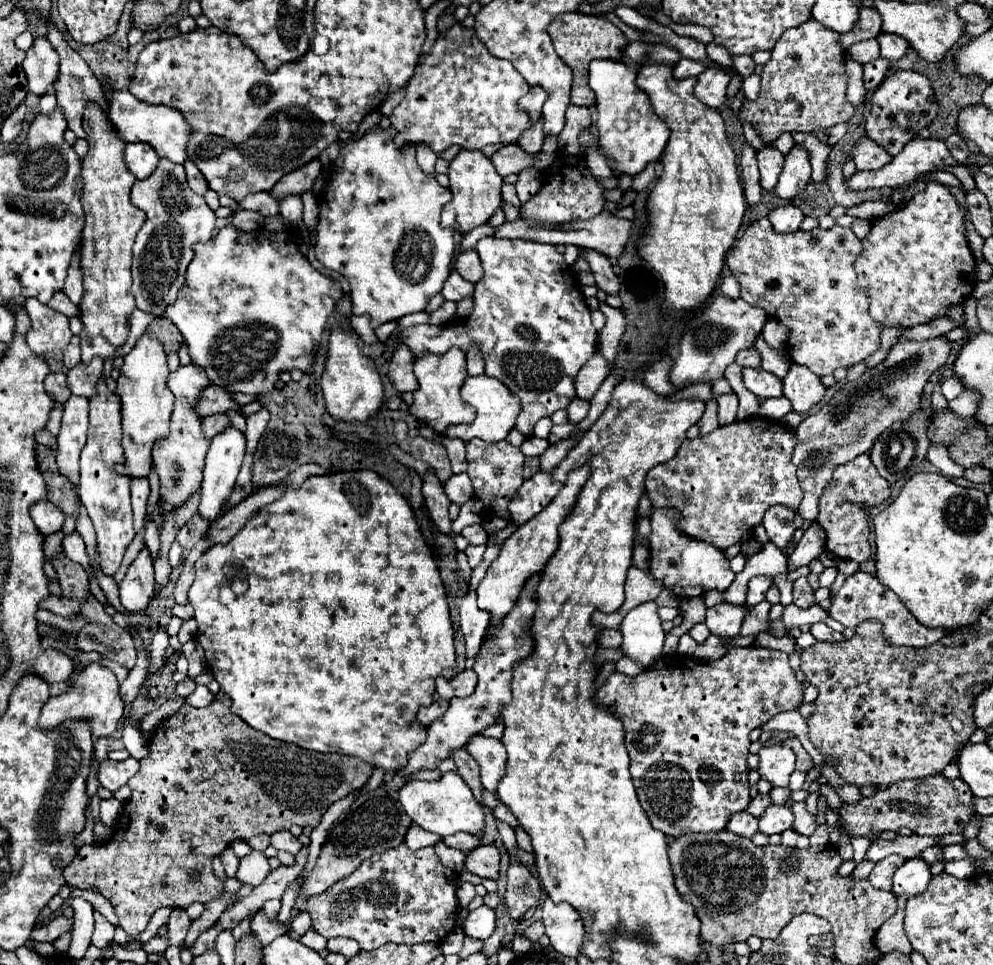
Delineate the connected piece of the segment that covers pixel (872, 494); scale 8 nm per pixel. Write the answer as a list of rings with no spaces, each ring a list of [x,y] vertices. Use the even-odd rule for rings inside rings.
[[[860,454],[852,462],[838,466],[834,470],[832,484],[824,488],[824,494],[820,496],[818,504],[820,512],[816,522],[826,530],[826,550],[840,560],[856,560],[856,562],[868,560],[870,558],[868,516],[870,510],[882,504],[888,496],[890,496],[890,484],[872,466],[868,454]]]

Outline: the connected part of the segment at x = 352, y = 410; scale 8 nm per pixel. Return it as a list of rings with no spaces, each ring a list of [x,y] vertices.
[[[340,326],[332,328],[330,344],[328,344],[328,360],[326,370],[322,374],[322,392],[326,400],[328,412],[336,420],[368,420],[382,402],[382,382],[376,372],[376,366],[364,356],[356,344],[356,336]]]

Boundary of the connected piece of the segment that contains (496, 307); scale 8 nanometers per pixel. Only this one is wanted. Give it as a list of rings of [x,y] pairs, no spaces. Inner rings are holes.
[[[490,236],[478,242],[476,252],[480,254],[484,276],[480,282],[476,282],[474,312],[454,324],[410,326],[400,334],[398,340],[406,342],[414,356],[420,356],[426,350],[442,354],[452,346],[468,350],[472,344],[478,344],[484,352],[486,374],[504,382],[520,398],[522,410],[516,420],[516,430],[520,430],[524,436],[530,436],[534,424],[540,418],[568,408],[568,404],[576,398],[576,374],[596,354],[598,332],[590,322],[590,310],[584,302],[584,296],[580,294],[580,286],[578,282],[574,284],[572,268],[564,262],[562,254],[558,254],[554,246]]]

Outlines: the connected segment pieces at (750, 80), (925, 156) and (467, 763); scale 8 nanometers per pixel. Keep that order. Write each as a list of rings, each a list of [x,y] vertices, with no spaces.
[[[752,74],[752,76],[744,78],[742,90],[744,90],[744,96],[746,96],[748,100],[760,98],[760,76],[758,76],[758,74]]]
[[[912,138],[904,150],[892,158],[892,162],[888,162],[888,166],[880,168],[880,170],[856,170],[850,178],[844,178],[844,184],[848,190],[868,190],[868,188],[896,188],[902,184],[912,182],[914,178],[918,178],[922,172],[934,170],[934,168],[946,168],[946,166],[956,166],[956,160],[952,158],[952,154],[948,152],[946,144],[942,140],[924,140],[924,138]]]
[[[452,750],[450,758],[454,760],[458,774],[464,778],[464,782],[470,786],[470,790],[474,792],[476,800],[480,802],[480,792],[482,792],[482,784],[480,784],[480,772],[478,772],[478,764],[474,762],[474,758],[464,750]]]

